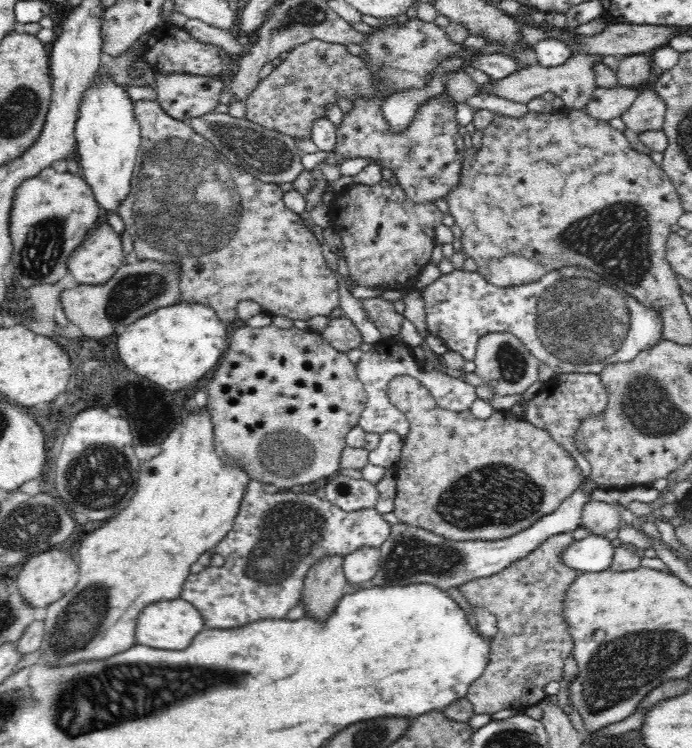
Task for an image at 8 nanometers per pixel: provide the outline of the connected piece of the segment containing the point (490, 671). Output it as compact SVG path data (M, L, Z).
M564 532L564 534L554 534L554 537L547 539L541 546L534 550L531 554L528 554L524 559L514 561L509 568L494 574L493 576L487 578L480 578L478 580L472 580L471 582L466 582L466 584L462 584L457 586L458 590L462 592L464 598L470 603L470 605L474 605L480 608L484 608L484 610L488 610L490 614L493 614L497 620L497 634L490 642L490 654L489 654L489 663L485 666L484 673L481 678L478 678L475 682L470 684L470 690L467 692L466 698L470 703L472 703L472 707L474 707L474 714L490 714L492 715L494 712L498 712L498 710L508 710L509 709L520 709L523 710L530 706L538 705L538 702L542 701L544 696L547 696L544 688L551 682L559 682L564 676L564 662L566 662L566 658L568 656L573 656L572 652L574 652L574 647L572 647L572 635L570 635L570 631L568 631L568 624L564 622L565 617L563 616L565 595L568 586L572 585L579 576L580 572L576 571L574 568L568 567L564 561L562 561L563 553L566 551L566 548L569 548L575 540L572 536L572 533Z

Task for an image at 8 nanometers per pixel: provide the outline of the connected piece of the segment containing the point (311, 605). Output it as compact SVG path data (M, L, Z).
M333 555L320 560L308 570L301 591L305 615L326 620L334 613L349 587L343 570L344 558Z

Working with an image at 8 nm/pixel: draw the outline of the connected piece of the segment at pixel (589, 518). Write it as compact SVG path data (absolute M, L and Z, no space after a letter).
M592 500L582 508L582 524L592 535L604 535L618 529L621 508L617 504L608 504Z

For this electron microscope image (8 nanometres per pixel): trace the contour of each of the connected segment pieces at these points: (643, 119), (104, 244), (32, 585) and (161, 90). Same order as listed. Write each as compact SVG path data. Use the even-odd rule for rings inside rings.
M648 87L641 88L637 100L622 116L622 121L632 132L640 135L650 130L661 130L666 116L665 103Z
M106 222L72 252L67 269L77 284L104 284L116 274L125 256L120 237Z
M57 546L55 549L28 558L22 570L17 574L15 581L18 592L22 593L27 604L35 609L46 609L76 586L79 581L79 567L71 556L71 548L62 550L62 546Z
M154 72L156 86L156 101L172 118L178 121L188 122L190 118L204 116L218 106L218 100L222 92L227 90L224 81L220 77L198 77L188 74L160 75Z

